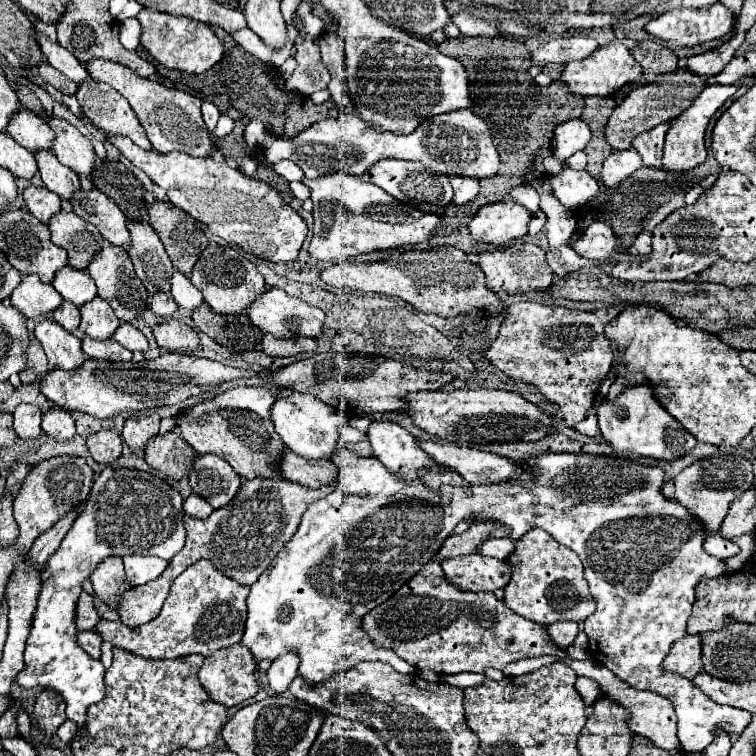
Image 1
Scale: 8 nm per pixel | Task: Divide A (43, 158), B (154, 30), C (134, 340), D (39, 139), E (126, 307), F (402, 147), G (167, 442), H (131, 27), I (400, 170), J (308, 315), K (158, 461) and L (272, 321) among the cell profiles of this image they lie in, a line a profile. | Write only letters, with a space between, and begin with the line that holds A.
A
B
C
D
E
F
G K
H
I
J L

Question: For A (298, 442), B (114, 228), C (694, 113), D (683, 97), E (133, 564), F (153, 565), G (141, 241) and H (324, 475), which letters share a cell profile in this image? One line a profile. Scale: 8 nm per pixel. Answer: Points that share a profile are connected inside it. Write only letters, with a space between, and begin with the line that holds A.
A
B
C
D
E F
G
H

